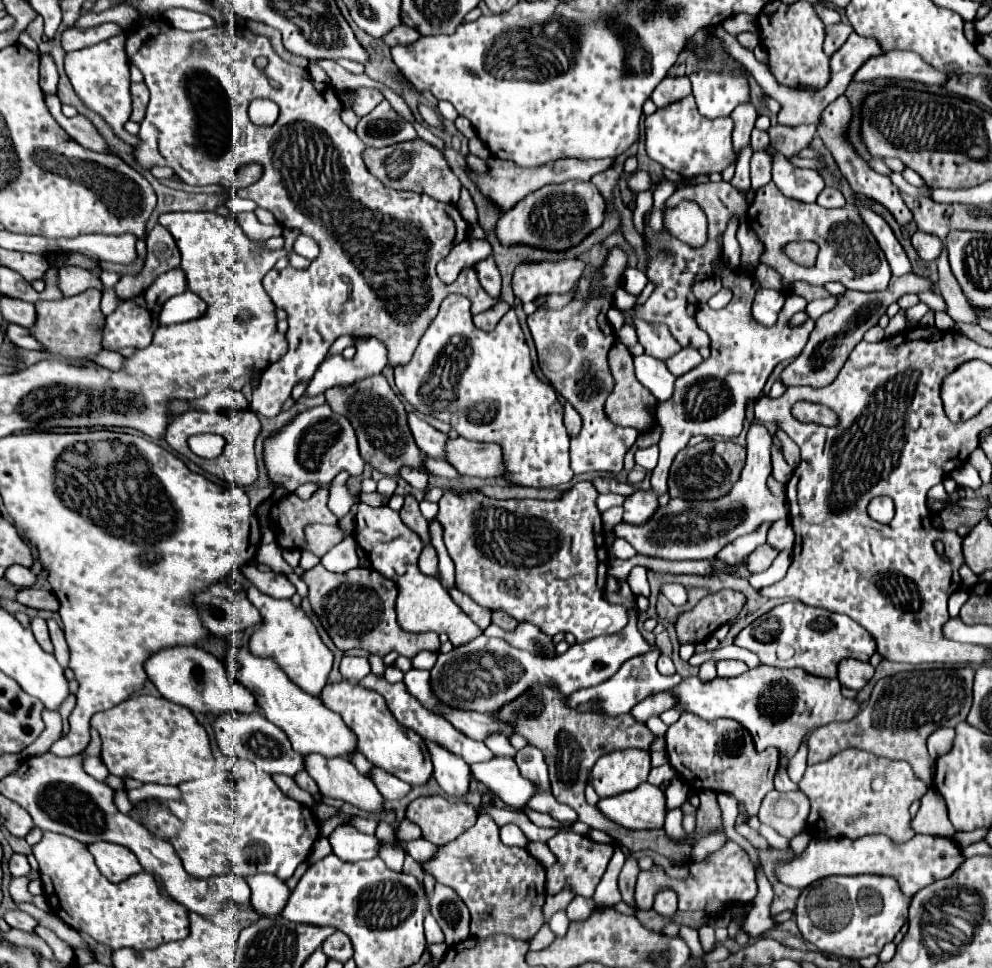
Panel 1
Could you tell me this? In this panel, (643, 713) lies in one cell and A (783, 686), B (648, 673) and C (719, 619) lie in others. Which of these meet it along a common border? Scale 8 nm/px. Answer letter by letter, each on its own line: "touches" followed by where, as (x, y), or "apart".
A: touches (671, 696)
B: touches (645, 697)
C: apart

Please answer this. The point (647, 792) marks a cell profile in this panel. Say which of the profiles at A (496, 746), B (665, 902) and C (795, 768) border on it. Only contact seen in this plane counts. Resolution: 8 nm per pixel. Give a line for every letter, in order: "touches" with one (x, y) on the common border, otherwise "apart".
A: apart
B: apart
C: apart

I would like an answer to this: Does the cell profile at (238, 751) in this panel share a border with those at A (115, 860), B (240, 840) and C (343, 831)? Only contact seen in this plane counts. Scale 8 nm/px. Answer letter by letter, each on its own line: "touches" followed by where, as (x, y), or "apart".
A: apart
B: touches (256, 768)
C: apart

